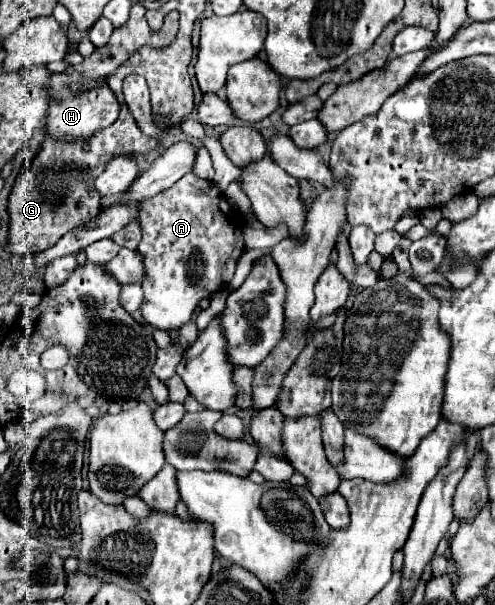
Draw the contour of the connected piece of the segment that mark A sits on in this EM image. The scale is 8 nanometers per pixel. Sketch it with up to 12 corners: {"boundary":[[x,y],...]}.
{"boundary":[[193,172],[139,206],[141,314],[179,330],[225,288],[241,222]]}

